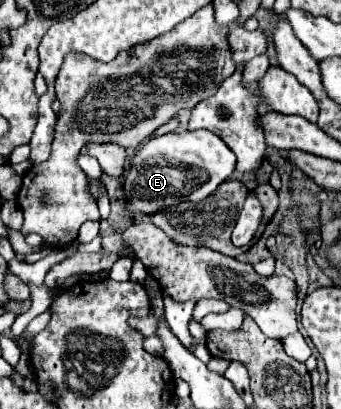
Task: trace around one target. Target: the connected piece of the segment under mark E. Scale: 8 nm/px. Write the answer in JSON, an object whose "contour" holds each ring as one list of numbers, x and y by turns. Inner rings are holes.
{"contour":[[174,131,166,135,150,137,130,161,130,169,122,181,124,187,124,217,138,223,142,217,150,217,158,211,166,211,182,201,202,201,218,189,222,181,234,171,236,157,228,145,212,131],[190,171,198,173,190,173]]}

